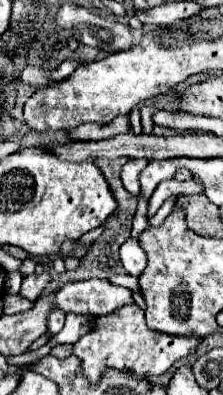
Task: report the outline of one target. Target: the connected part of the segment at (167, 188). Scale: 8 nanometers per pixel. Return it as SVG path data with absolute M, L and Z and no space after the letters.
M175 178L171 180L163 180L159 182L159 186L155 188L153 196L149 198L149 206L147 206L147 216L155 216L155 212L163 206L163 202L171 196L179 196L179 194L199 194L203 192L203 186L197 180L189 180L189 182L177 182Z

